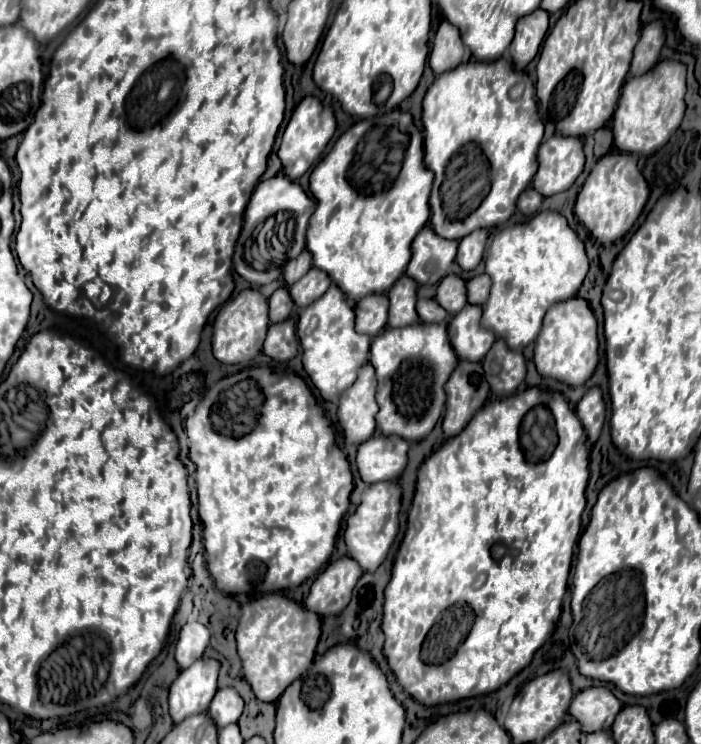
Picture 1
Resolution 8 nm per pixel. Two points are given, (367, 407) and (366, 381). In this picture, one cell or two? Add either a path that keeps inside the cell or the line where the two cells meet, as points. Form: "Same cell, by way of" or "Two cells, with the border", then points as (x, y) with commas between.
Same cell, by way of (367, 394)

